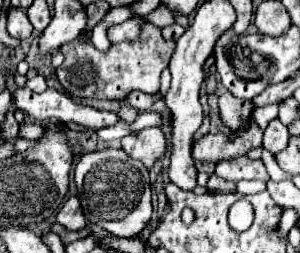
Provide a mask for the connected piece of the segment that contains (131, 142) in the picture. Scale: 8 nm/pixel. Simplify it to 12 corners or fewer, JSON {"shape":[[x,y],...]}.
{"shape":[[162,129],[126,135],[122,149],[148,165],[166,153]]}

